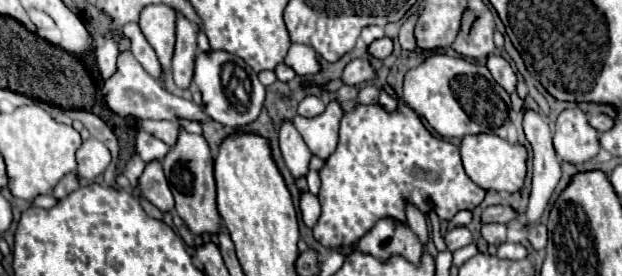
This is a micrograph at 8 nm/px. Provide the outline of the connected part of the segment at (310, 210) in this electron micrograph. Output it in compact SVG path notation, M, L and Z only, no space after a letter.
M311 192L301 194L301 214L305 226L313 228L317 218L319 218L319 214L321 214L321 206L319 206L317 196L313 196Z

